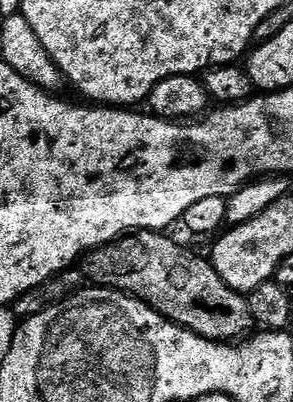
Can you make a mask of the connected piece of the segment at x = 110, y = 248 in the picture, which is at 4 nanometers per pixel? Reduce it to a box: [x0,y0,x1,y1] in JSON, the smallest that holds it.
[80,232,252,342]

